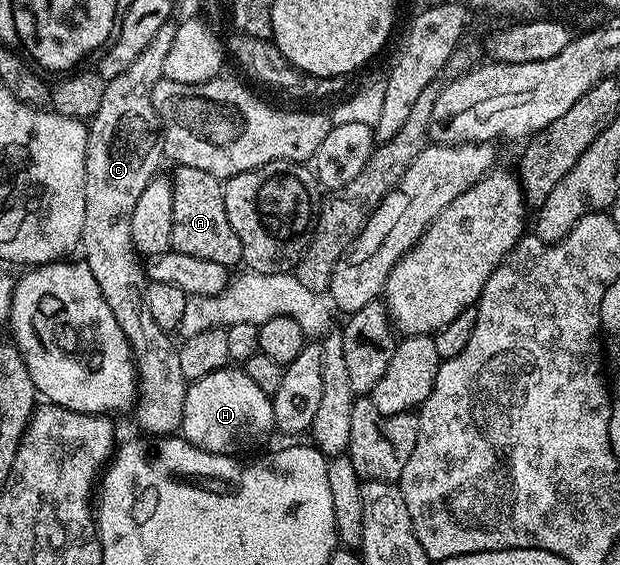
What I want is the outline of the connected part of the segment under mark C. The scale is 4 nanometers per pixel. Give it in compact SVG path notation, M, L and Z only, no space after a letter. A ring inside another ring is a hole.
M168 22L157 30L153 40L121 70L113 79L106 81L101 94L101 106L97 106L94 116L90 117L87 129L87 157L85 158L85 226L81 241L82 259L93 270L93 278L97 278L97 286L101 286L101 294L105 302L109 302L109 310L113 310L113 318L121 330L125 330L125 338L131 343L131 354L135 358L135 370L139 374L141 391L133 405L135 420L139 423L139 432L149 436L170 436L178 433L183 426L185 410L185 394L188 381L181 374L181 358L176 341L171 341L168 329L157 326L153 322L153 314L149 314L149 305L145 303L145 290L149 283L144 265L137 255L131 241L133 226L133 209L137 207L137 198L145 191L145 186L160 171L159 160L164 159L161 147L161 129L159 115L153 106L153 86L164 79L165 54L169 54L169 46L173 46L176 25Z

